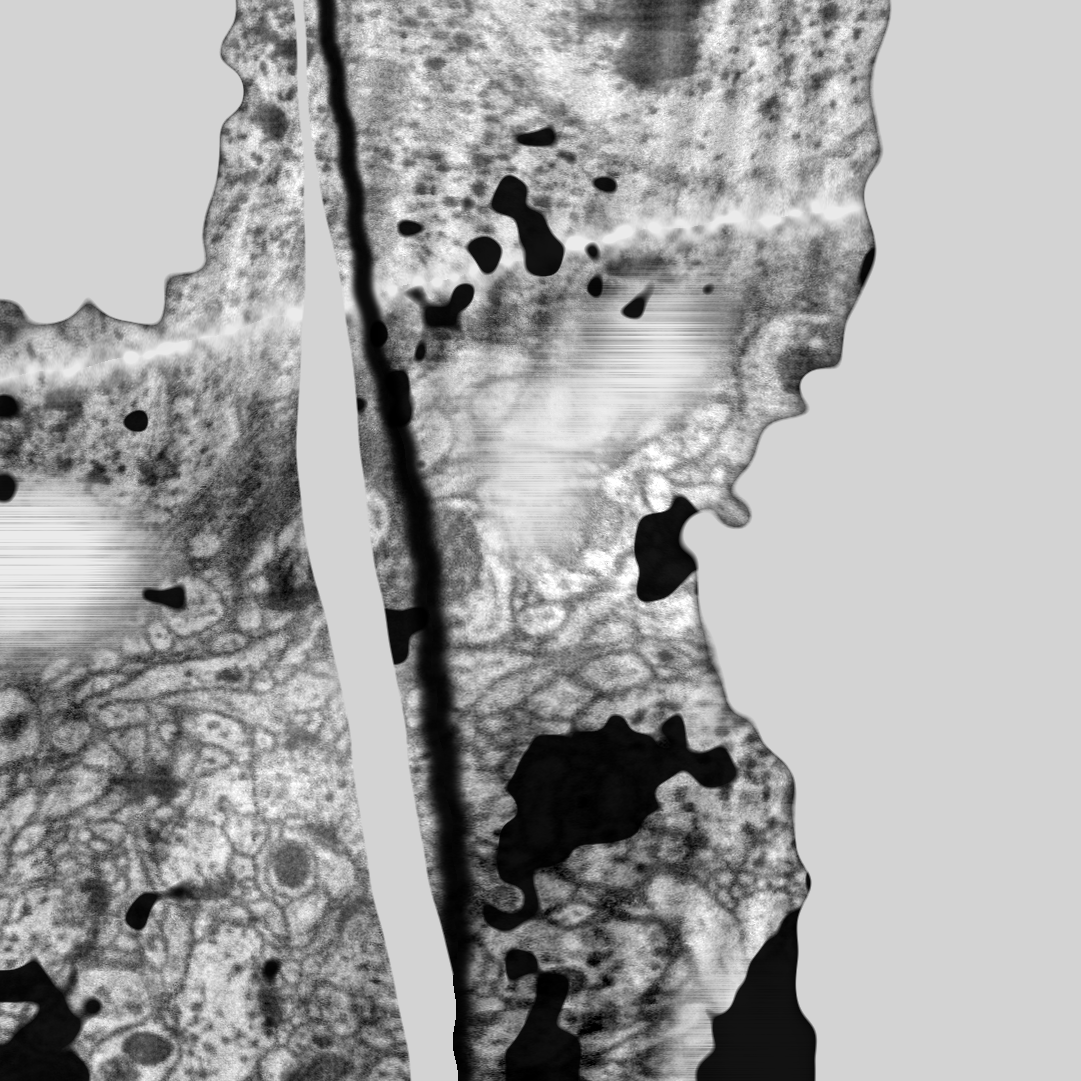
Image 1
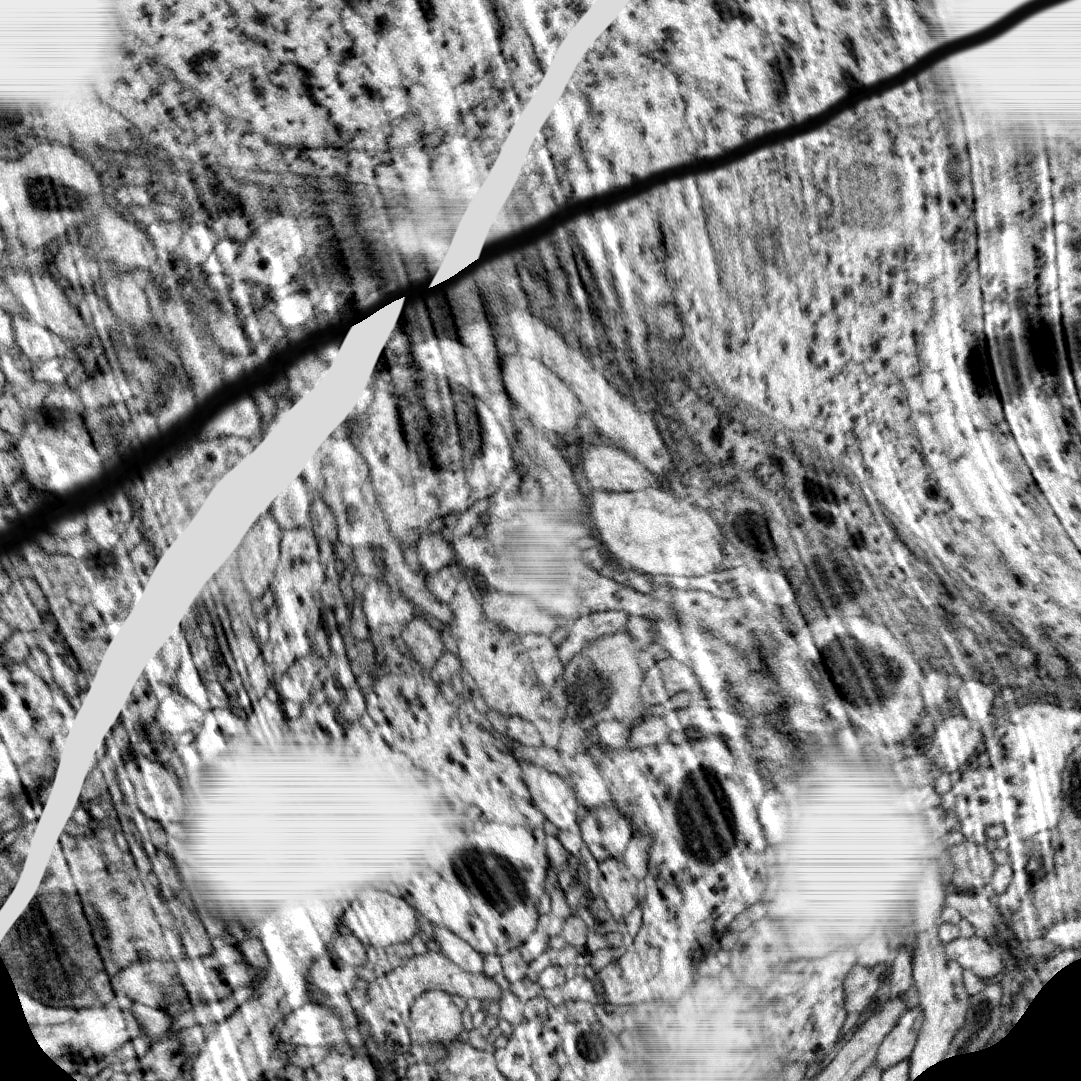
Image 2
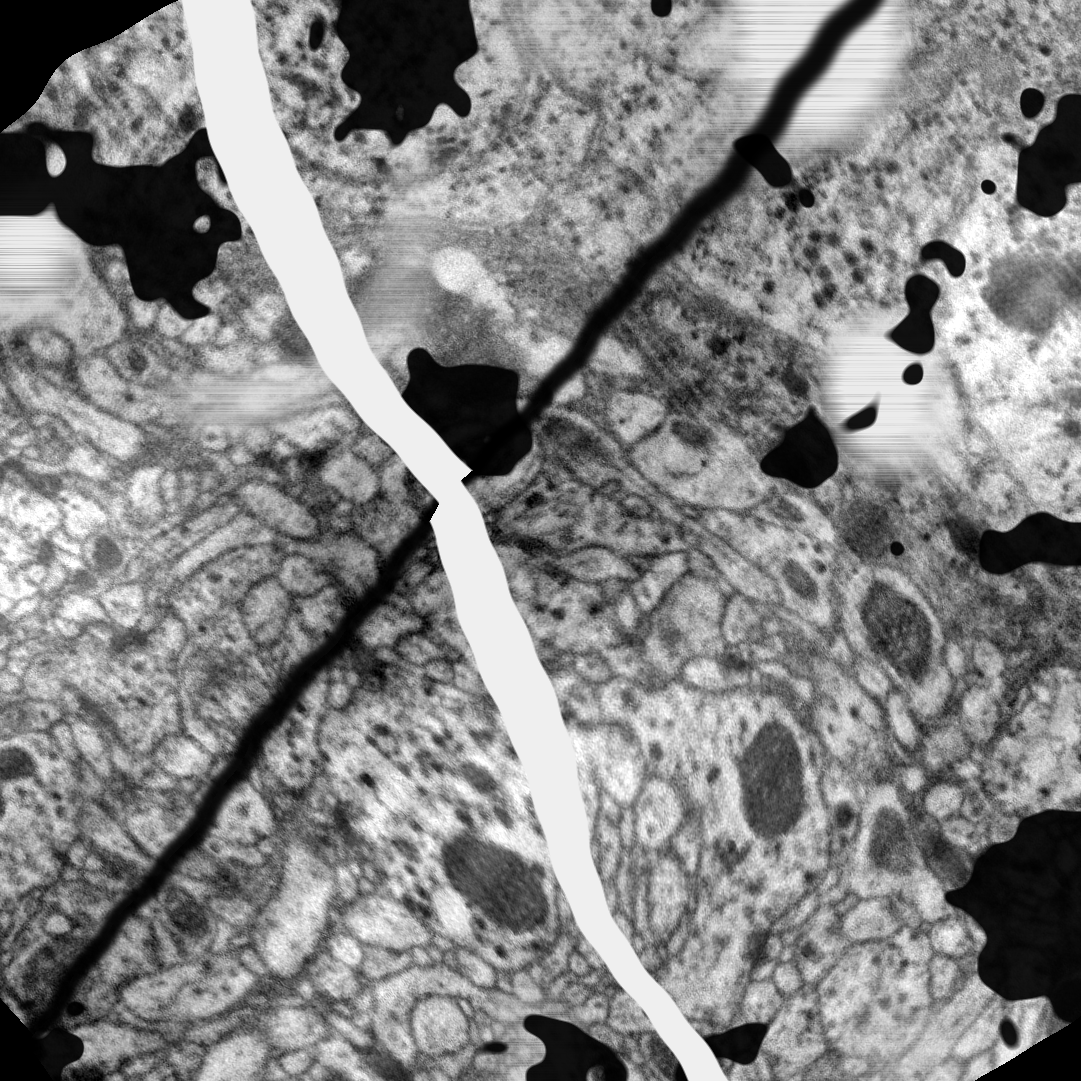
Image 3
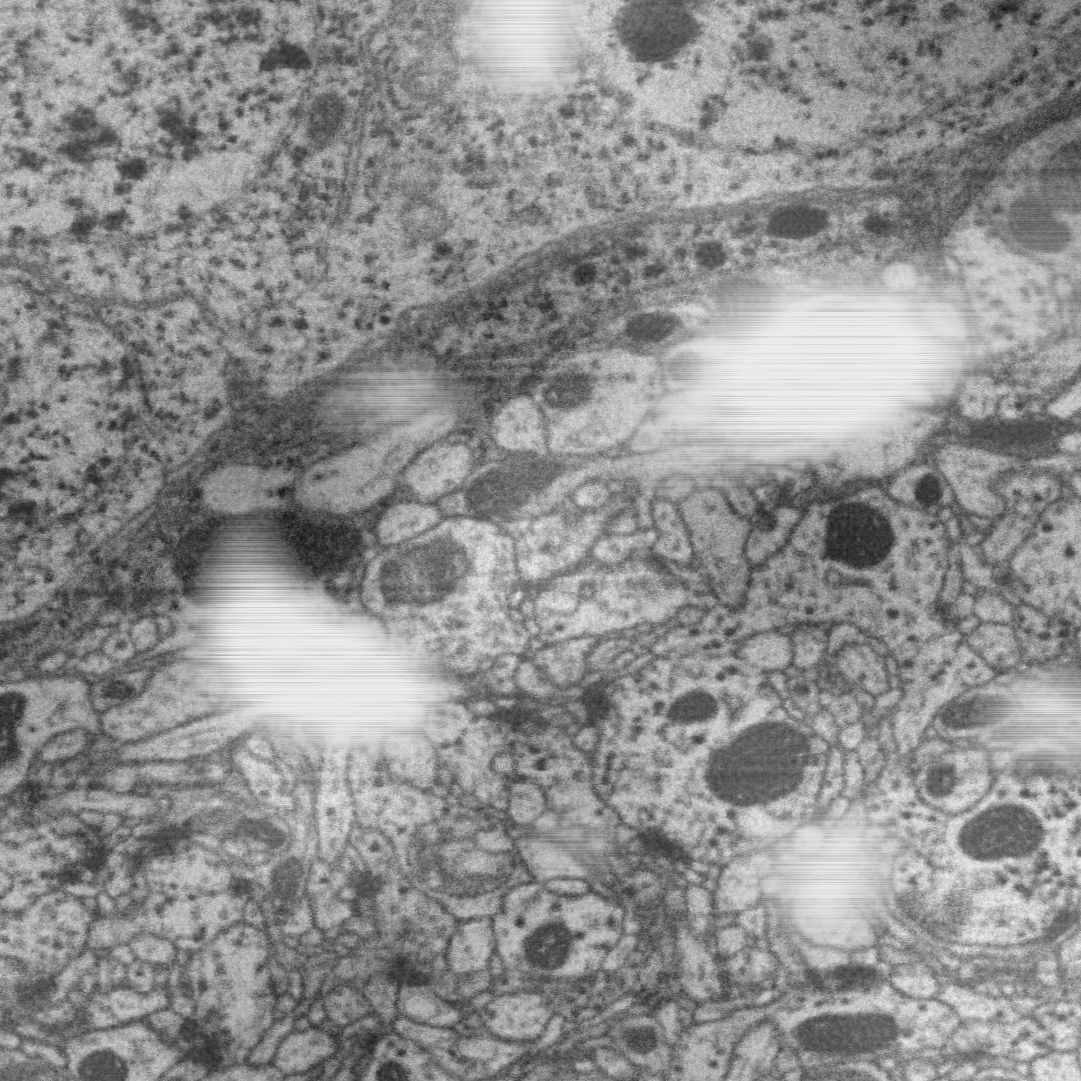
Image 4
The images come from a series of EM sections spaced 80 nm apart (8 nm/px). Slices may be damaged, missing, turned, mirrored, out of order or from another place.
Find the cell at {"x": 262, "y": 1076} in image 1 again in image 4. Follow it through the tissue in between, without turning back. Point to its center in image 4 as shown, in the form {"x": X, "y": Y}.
{"x": 296, "y": 1054}

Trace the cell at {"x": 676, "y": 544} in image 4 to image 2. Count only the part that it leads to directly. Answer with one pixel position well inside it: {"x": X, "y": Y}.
{"x": 597, "y": 624}

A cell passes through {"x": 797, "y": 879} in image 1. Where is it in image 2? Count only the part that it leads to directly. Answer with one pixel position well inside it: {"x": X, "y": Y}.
{"x": 454, "y": 949}

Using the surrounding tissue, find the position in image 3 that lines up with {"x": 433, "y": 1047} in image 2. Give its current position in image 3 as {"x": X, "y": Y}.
{"x": 440, "y": 1057}

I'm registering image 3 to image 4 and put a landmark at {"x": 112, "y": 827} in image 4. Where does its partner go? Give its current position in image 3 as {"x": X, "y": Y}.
{"x": 8, "y": 433}

